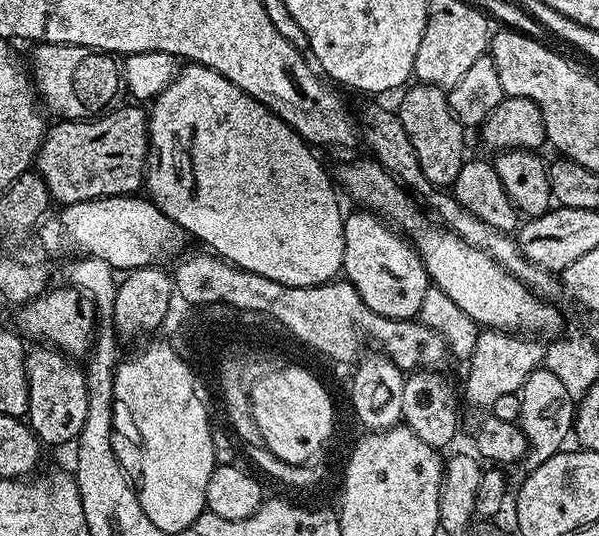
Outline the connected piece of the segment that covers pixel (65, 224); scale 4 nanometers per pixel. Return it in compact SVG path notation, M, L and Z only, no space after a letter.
M100 197L58 208L58 213L53 213L40 226L41 245L49 253L77 253L73 255L103 259L114 271L142 269L148 265L161 267L172 257L180 258L187 249L185 230L152 200L142 197Z

